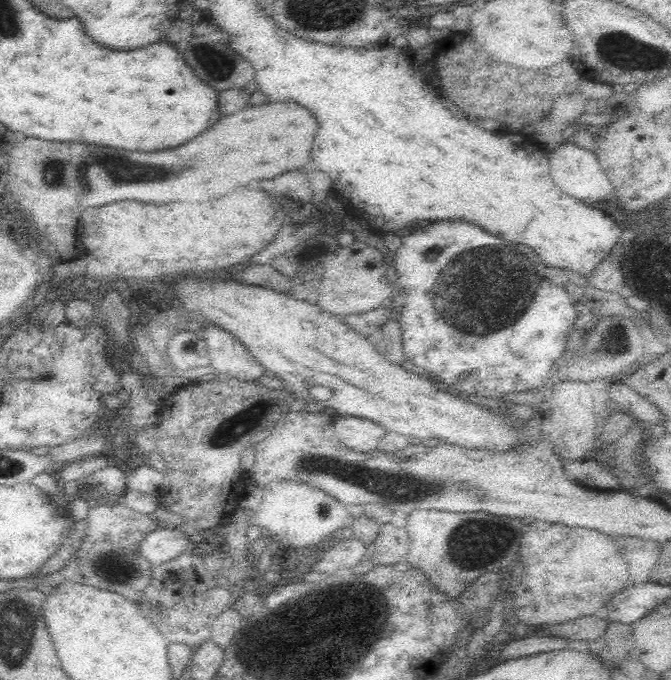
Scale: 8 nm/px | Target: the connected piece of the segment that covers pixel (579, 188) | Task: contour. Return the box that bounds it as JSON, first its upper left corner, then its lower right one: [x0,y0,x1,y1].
[550,140,614,202]

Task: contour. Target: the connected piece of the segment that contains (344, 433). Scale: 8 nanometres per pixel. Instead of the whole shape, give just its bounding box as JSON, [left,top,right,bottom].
[334,416,386,452]

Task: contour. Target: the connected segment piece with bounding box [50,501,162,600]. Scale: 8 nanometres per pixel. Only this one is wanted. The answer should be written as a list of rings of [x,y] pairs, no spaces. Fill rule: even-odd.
[[[122,501],[122,544],[81,544],[76,554],[66,562],[63,569],[55,571],[50,581],[85,584],[102,590],[111,590],[128,600],[142,600],[143,590],[149,585],[154,565],[138,553],[137,548],[150,531],[160,528],[161,518],[142,514],[128,508]]]

